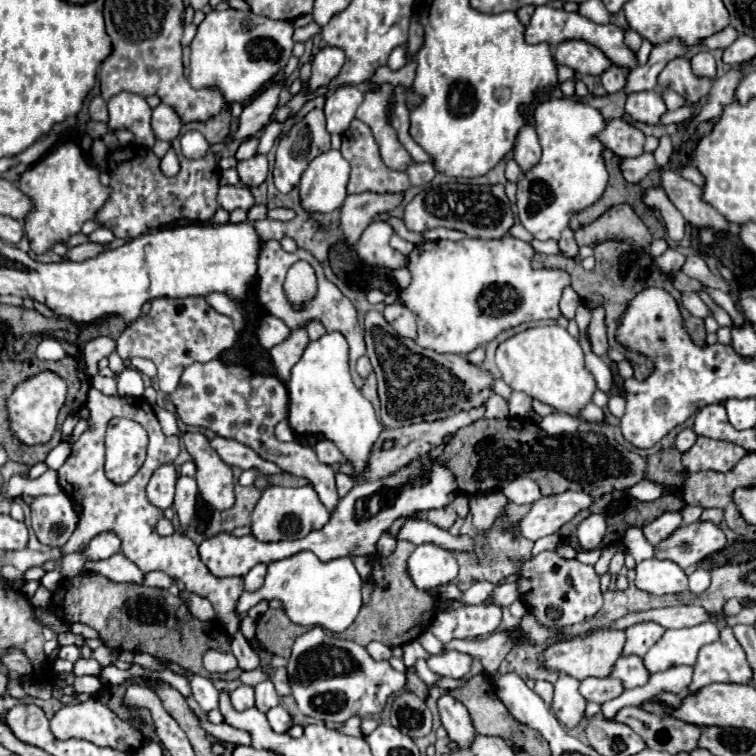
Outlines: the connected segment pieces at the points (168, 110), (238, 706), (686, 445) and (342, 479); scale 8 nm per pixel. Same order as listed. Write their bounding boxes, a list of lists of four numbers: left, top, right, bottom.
[[152,103,182,141],[230,685,254,711],[676,429,696,453],[336,471,352,497]]

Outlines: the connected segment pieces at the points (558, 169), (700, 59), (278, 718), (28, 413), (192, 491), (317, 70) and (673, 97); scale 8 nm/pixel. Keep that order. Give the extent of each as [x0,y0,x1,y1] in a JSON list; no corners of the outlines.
[[518,97,608,241],[690,51,716,79],[266,705,292,733],[6,371,66,445],[174,477,198,531],[308,47,344,91],[660,89,686,111]]

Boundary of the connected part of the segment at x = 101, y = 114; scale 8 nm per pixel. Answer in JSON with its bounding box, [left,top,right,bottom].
[88,95,108,123]

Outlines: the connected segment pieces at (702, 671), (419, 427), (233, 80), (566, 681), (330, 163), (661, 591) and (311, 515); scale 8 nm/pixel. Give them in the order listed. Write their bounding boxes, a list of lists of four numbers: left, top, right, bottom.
[[688,627,752,695],[360,405,486,481],[190,9,294,103],[550,675,586,729],[300,151,350,213],[634,559,688,595],[252,487,330,541]]

